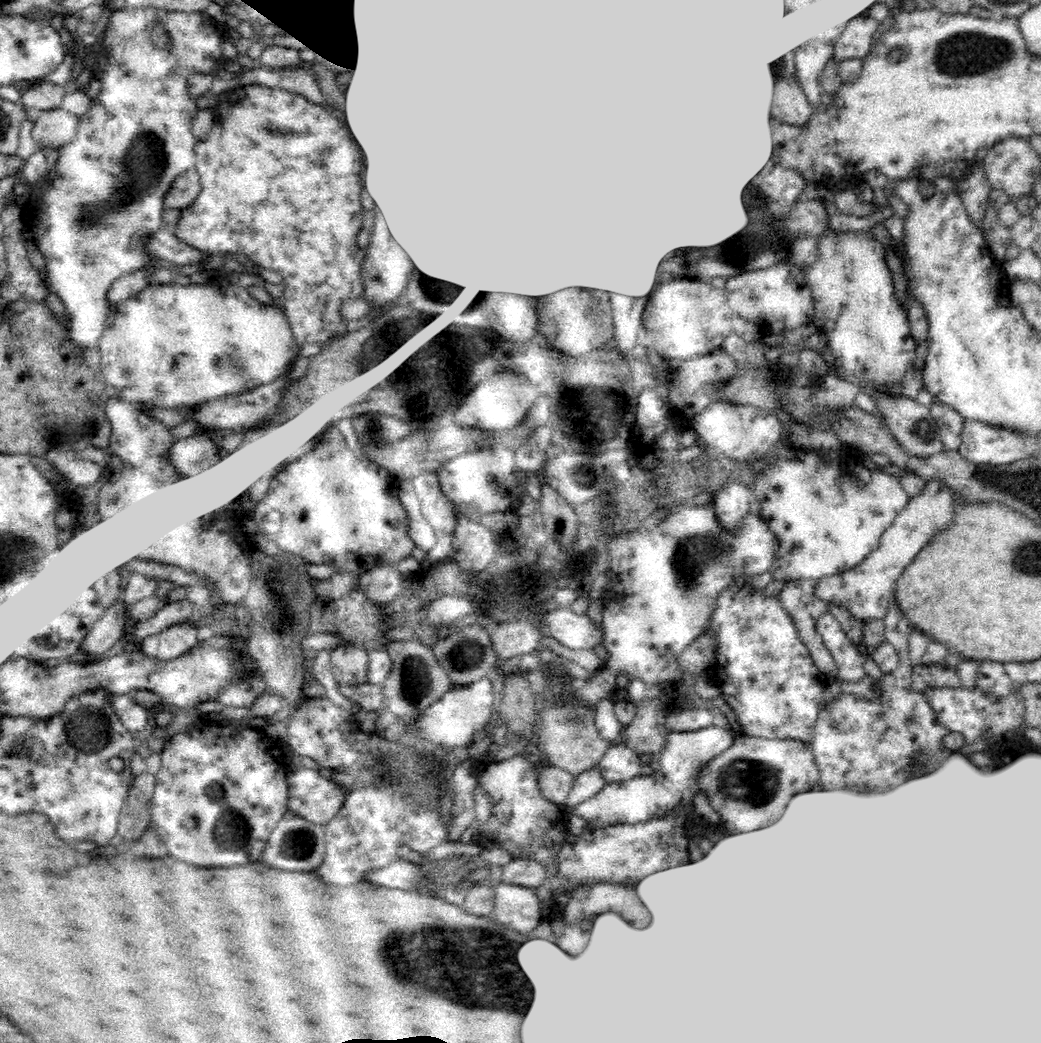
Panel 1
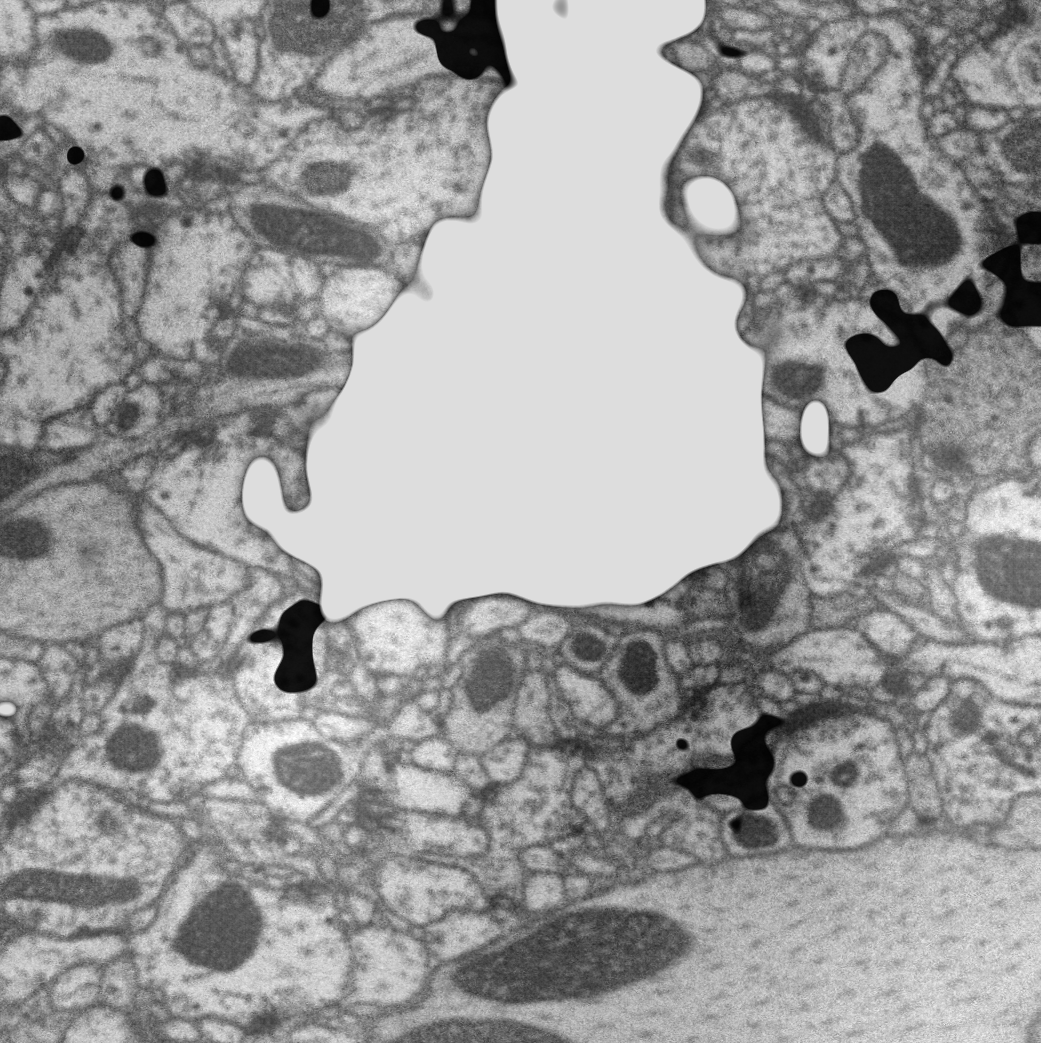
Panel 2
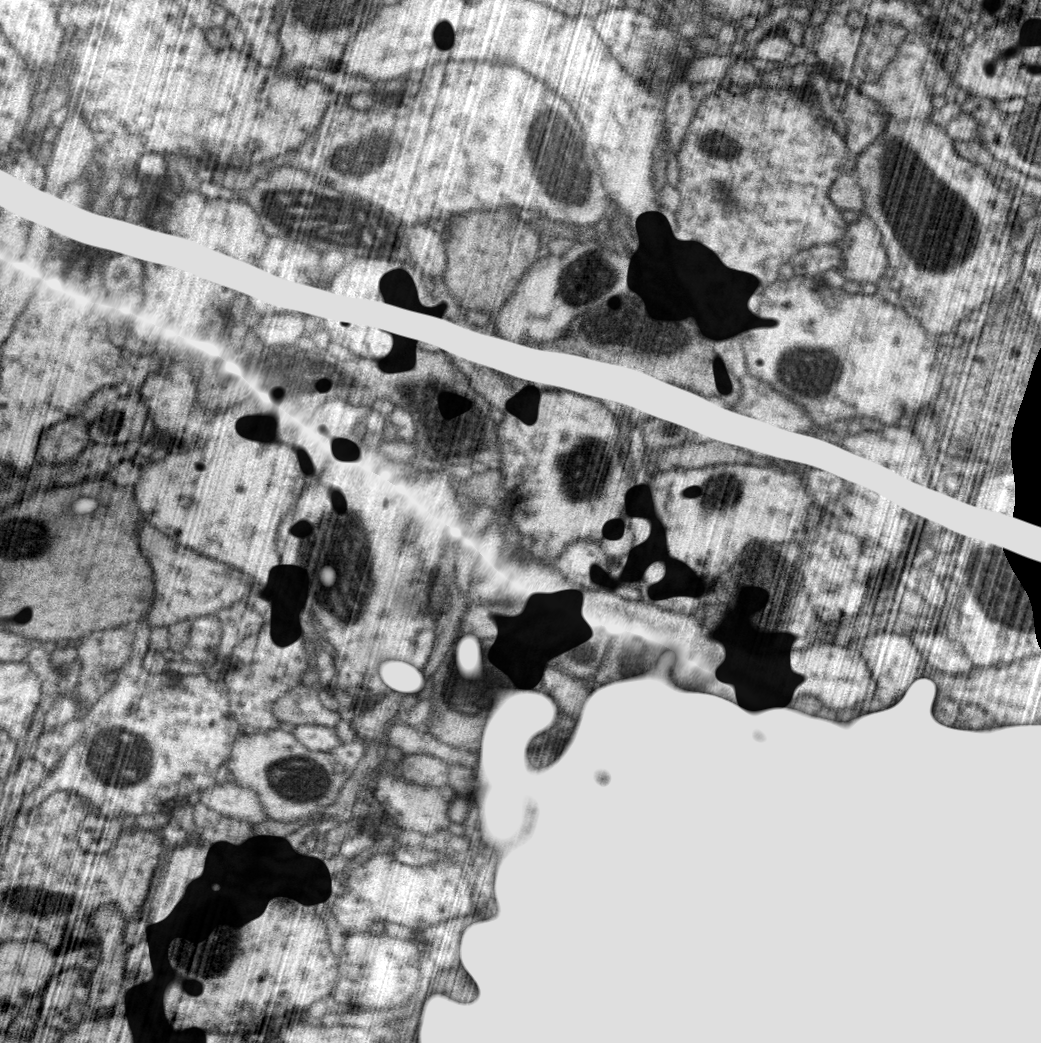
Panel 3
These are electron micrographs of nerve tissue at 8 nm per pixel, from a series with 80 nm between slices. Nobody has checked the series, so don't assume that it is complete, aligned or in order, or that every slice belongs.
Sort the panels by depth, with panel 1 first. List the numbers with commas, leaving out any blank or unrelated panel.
1, 2, 3

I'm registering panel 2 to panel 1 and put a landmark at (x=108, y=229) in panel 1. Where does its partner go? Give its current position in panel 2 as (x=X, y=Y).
(x=915, y=250)

